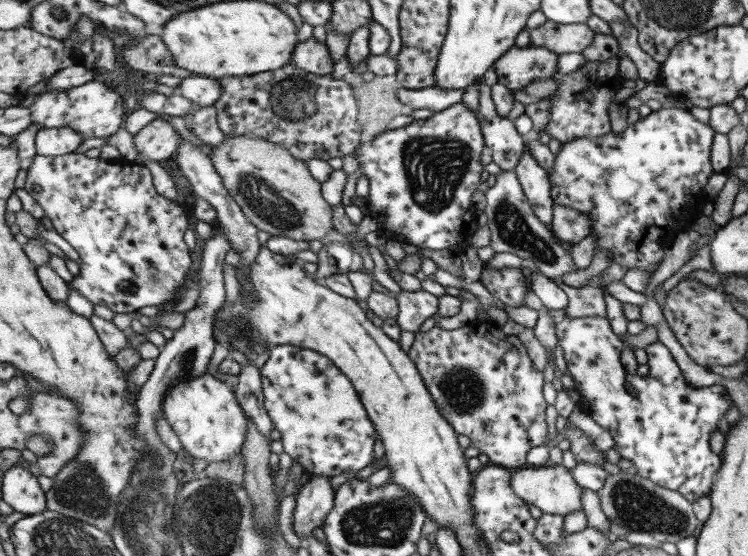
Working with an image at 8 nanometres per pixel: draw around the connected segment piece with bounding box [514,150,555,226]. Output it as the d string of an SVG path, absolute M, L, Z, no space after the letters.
M525 150L514 170L520 184L535 211L535 214L546 225L552 226L554 220L554 202L552 186L548 171L531 151Z

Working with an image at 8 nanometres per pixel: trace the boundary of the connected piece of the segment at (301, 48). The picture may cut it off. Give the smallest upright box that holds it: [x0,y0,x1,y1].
[290,36,335,75]

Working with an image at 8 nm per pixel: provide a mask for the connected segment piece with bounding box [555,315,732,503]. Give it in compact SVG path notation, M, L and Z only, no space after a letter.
M566 315L563 319L558 319L555 325L567 368L581 397L579 406L585 415L611 435L612 448L621 459L631 462L632 470L641 478L647 478L664 489L679 492L687 502L692 503L699 496L708 494L715 471L720 466L720 456L713 454L709 448L709 433L717 430L717 419L726 412L727 406L732 405L723 386L713 384L707 388L690 387L684 381L671 354L658 340L647 349L647 373L637 376L636 371L627 370L622 362L623 347L627 346L627 342L623 342L619 334L611 332L606 316L571 318Z

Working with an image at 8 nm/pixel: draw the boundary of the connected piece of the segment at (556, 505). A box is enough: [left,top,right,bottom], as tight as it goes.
[511,463,583,515]

